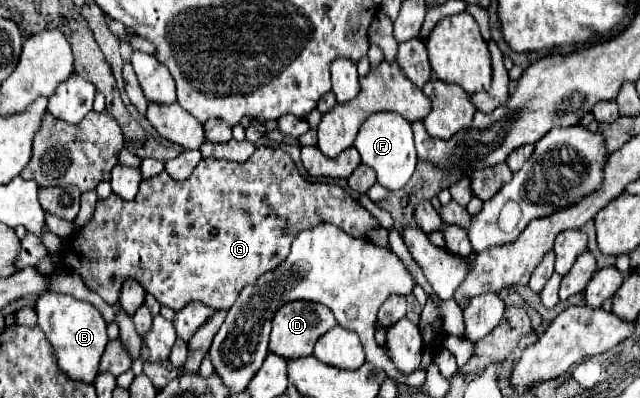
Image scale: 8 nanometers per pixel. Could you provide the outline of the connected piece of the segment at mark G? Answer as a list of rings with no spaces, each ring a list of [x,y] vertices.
[[[259,146],[253,156],[241,164],[215,158],[201,160],[193,174],[183,182],[177,182],[167,172],[161,172],[143,180],[135,200],[131,202],[111,194],[97,202],[91,222],[61,246],[61,256],[69,268],[81,274],[85,286],[95,290],[111,306],[119,298],[121,284],[127,278],[135,278],[161,304],[173,310],[181,310],[185,304],[195,300],[213,310],[229,310],[241,294],[241,288],[253,284],[253,280],[271,272],[285,260],[297,232],[315,228],[323,222],[335,224],[351,236],[363,236],[363,240],[369,240],[369,230],[381,228],[377,218],[373,218],[343,188],[335,184],[307,182],[283,150]]]

